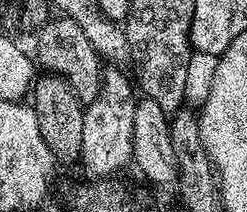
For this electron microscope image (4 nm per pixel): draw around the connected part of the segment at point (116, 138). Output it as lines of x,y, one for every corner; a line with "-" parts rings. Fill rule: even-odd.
120,67
105,68
100,90
94,100
84,105
82,115
82,151
79,164
84,165
84,177
108,179
119,169
133,164
132,144
134,143
134,111
136,101
132,97
134,83
129,74

